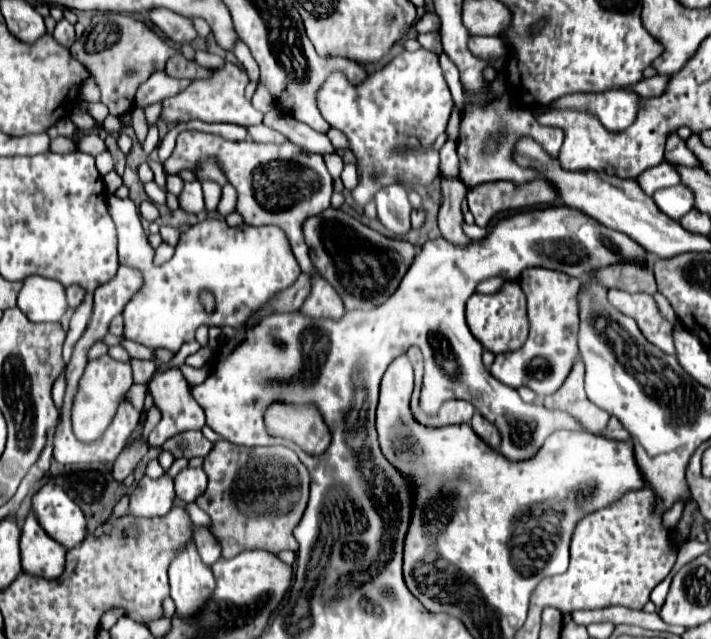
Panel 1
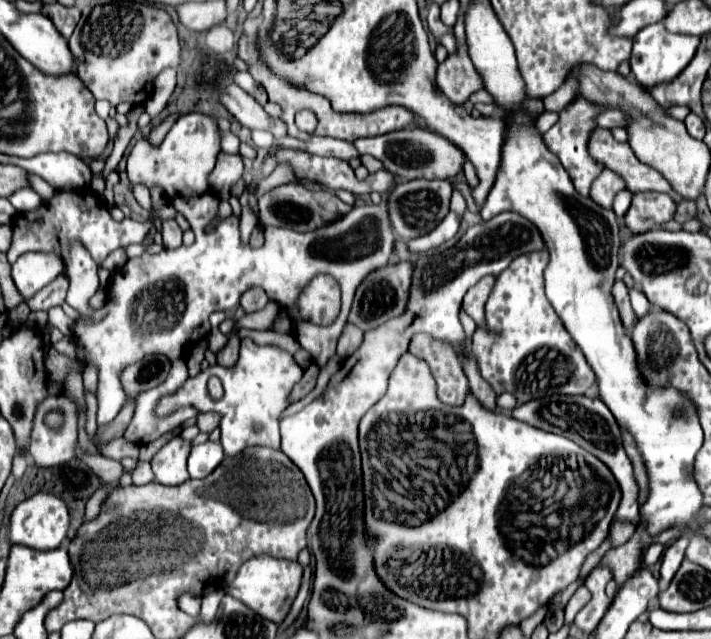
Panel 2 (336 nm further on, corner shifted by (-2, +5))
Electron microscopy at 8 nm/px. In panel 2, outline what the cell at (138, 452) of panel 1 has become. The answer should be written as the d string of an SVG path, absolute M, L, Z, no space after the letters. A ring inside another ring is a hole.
M96 491L88 501L86 501L86 511L84 511L84 521L92 521L94 517L98 517L98 511L100 511L100 505L102 501L106 499L106 491Z

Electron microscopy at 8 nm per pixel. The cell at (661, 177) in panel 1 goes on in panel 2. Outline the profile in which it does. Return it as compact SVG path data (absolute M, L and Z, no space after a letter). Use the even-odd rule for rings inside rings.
M604 169L604 171L594 179L594 183L592 183L590 199L596 199L596 203L600 203L600 207L610 209L610 207L612 207L612 199L614 199L614 195L616 195L620 189L624 189L624 181L622 181L616 173Z

